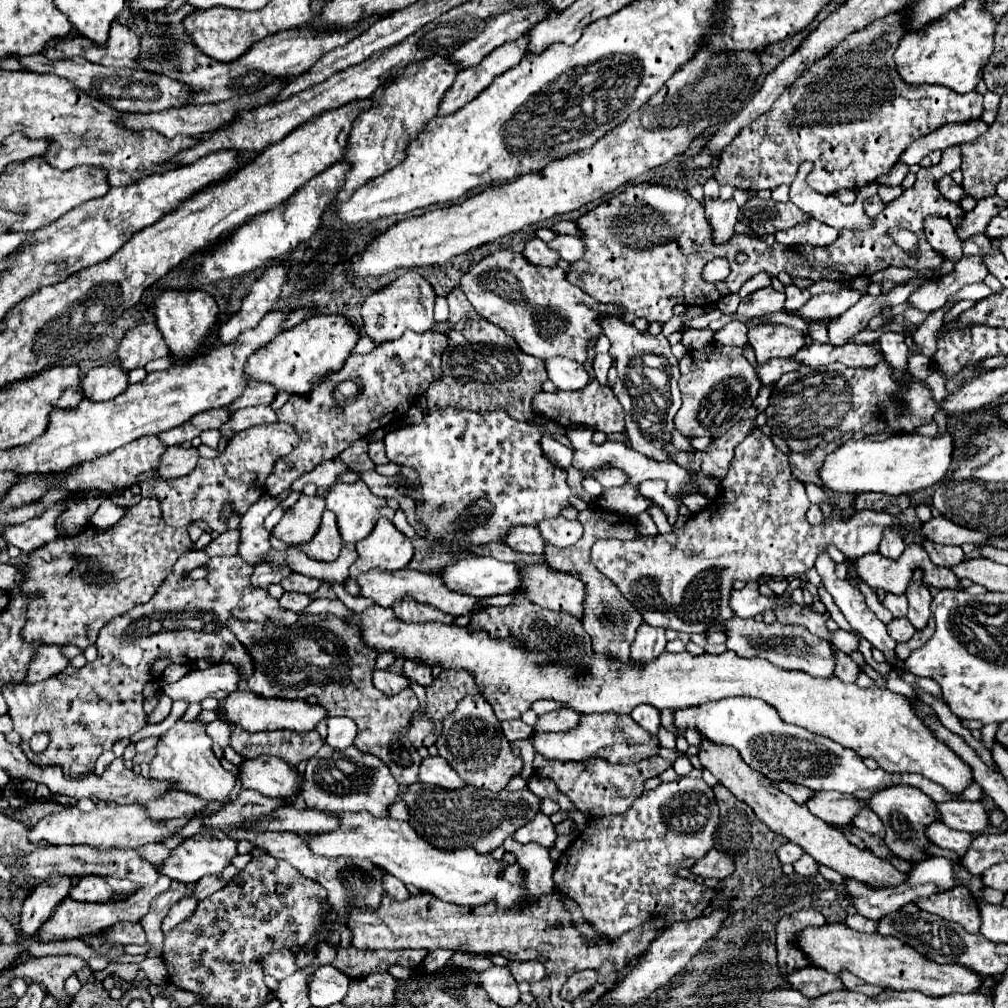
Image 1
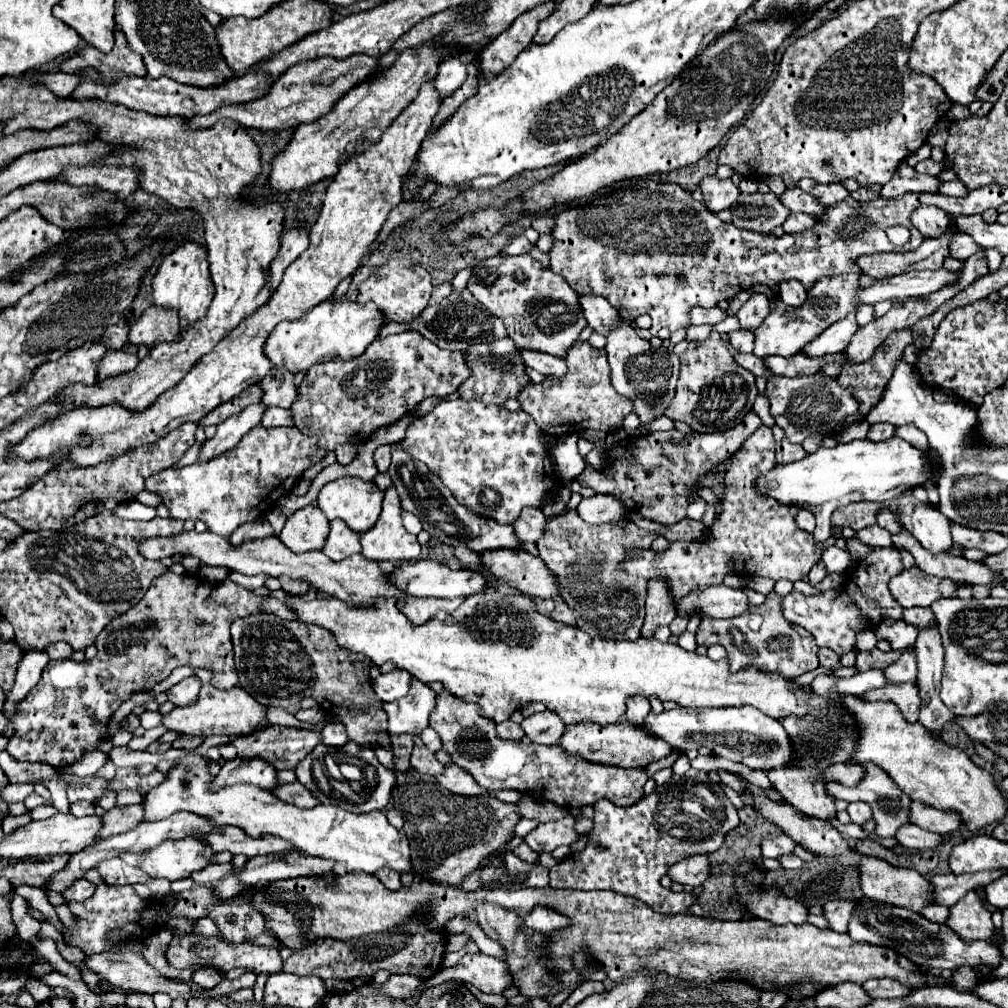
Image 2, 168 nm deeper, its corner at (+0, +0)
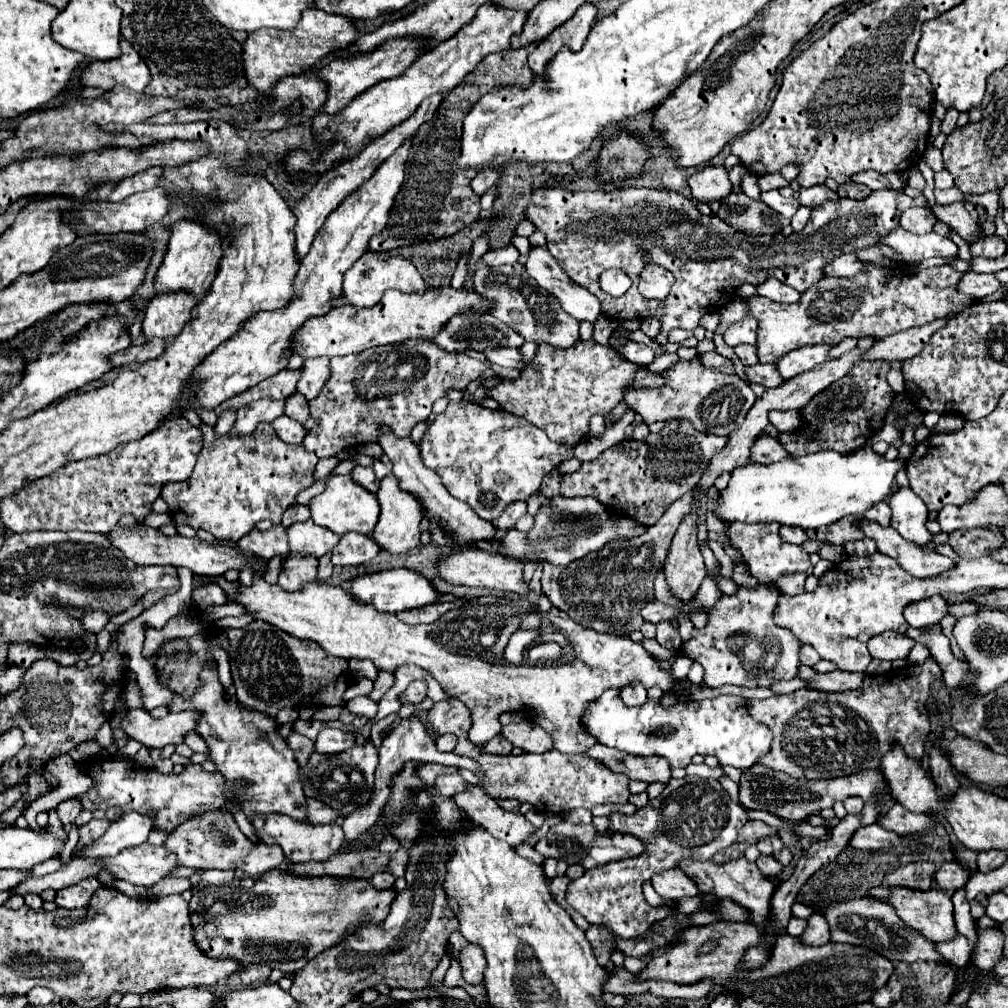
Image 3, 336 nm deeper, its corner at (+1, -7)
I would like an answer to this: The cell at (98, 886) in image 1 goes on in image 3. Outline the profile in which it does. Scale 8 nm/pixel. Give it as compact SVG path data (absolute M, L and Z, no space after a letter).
M88 876L84 880L80 880L78 884L74 886L68 886L68 888L62 888L56 892L56 898L54 902L60 906L60 908L80 908L84 904L88 904L88 900L92 898L92 894L100 888L100 882L96 876Z

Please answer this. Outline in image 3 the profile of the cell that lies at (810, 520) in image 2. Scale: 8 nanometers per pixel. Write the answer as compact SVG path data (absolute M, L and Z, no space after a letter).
M780 526L780 536L790 544L802 544L808 538L802 528L784 528L784 526Z

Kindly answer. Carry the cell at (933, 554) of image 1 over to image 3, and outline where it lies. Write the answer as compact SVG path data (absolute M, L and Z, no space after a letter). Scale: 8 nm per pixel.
M898 486L896 494L888 498L888 506L892 508L890 526L898 530L906 540L918 546L924 546L932 540L932 534L926 530L928 508L912 492L910 486Z

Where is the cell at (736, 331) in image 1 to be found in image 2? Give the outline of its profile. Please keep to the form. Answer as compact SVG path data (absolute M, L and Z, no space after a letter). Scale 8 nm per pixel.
M731 331L729 333L729 343L739 351L739 353L751 353L753 351L753 333L751 331Z

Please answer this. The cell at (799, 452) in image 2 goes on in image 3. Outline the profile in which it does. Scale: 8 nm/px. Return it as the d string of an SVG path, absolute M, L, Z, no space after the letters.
M764 432L764 434L758 436L758 440L754 442L750 460L752 460L752 462L758 462L758 464L772 464L772 462L778 462L778 460L782 460L782 458L786 458L786 456L788 456L788 454L784 454L784 448L780 446L780 442Z

